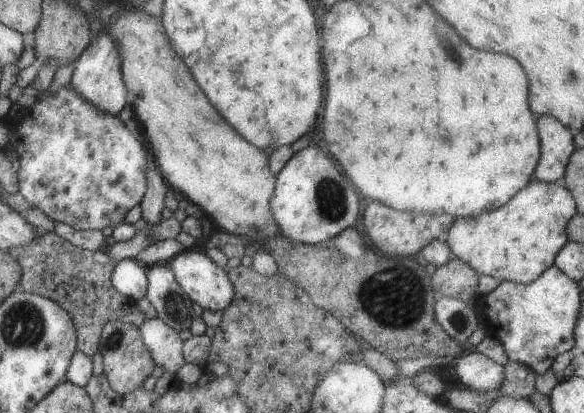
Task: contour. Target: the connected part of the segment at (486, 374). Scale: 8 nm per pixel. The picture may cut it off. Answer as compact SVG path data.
M473 352L453 360L457 379L470 390L479 392L500 389L505 379L504 365L480 352Z

